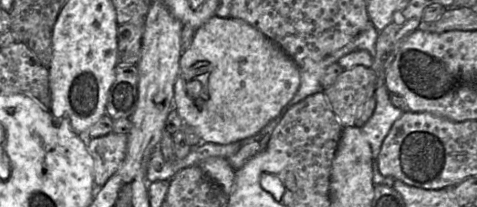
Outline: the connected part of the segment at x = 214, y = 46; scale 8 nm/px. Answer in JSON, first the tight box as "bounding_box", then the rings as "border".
{"bounding_box":[173,16,300,144],"border":[[[213,16],[206,23],[195,30],[191,45],[183,51],[180,58],[179,75],[174,84],[173,108],[176,109],[183,120],[184,125],[191,126],[202,142],[216,144],[231,144],[239,140],[254,136],[276,118],[282,109],[289,103],[297,92],[300,85],[299,67],[295,62],[274,42],[267,38],[258,29],[247,22],[231,18]]]}

